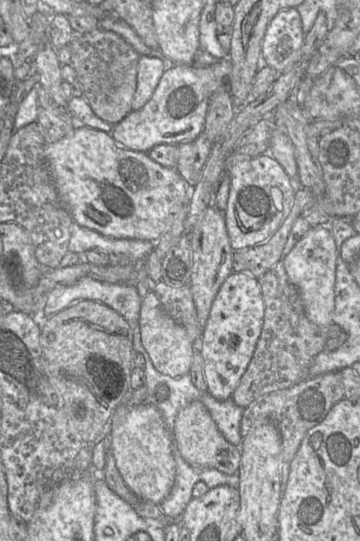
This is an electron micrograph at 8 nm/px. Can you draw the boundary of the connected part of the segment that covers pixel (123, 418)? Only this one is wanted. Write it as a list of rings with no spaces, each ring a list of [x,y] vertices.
[[[121,404],[111,418],[109,452],[114,456],[124,483],[140,499],[159,505],[170,494],[175,481],[172,435],[160,410],[153,404]]]

